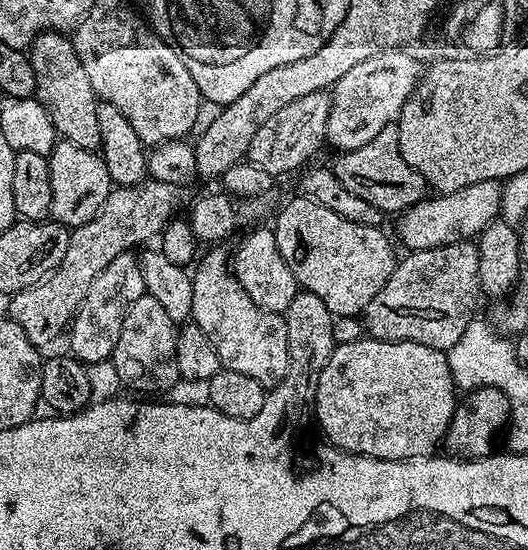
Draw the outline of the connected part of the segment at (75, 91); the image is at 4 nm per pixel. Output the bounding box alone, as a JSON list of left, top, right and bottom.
[30,30,100,150]

